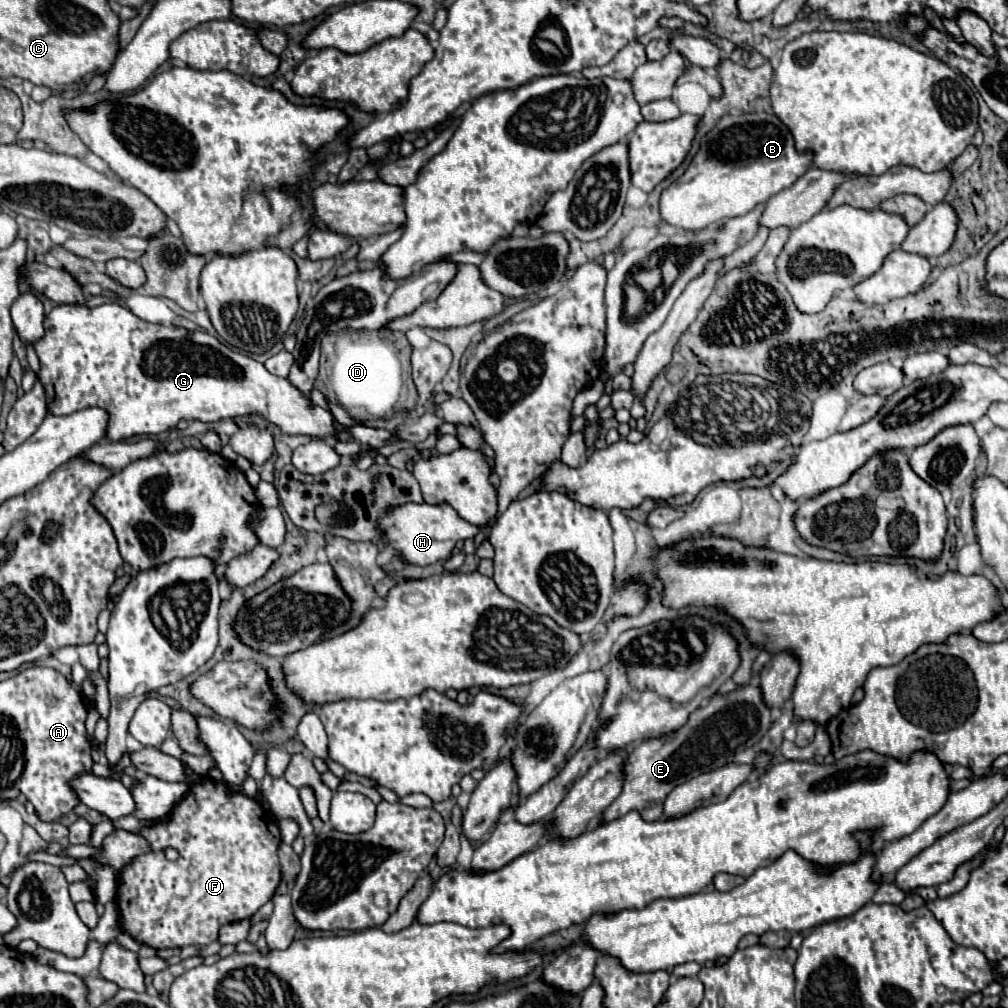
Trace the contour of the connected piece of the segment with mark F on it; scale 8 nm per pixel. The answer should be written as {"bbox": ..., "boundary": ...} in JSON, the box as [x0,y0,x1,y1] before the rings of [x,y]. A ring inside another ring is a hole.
{"bbox":[114,776,282,950],"boundary":[[[202,776],[200,782],[192,782],[188,794],[172,808],[166,820],[144,826],[138,834],[150,844],[150,852],[134,856],[120,868],[114,900],[120,914],[120,930],[132,934],[132,938],[140,944],[154,950],[208,946],[218,940],[218,930],[224,924],[252,918],[252,914],[256,914],[256,910],[274,896],[276,886],[280,884],[280,864],[276,852],[282,840],[276,816],[258,800],[230,790],[224,780],[218,782]],[[168,846],[180,852],[176,862],[168,862],[164,858],[162,850]]]}

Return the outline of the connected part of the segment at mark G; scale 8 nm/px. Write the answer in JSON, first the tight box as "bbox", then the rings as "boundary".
{"bbox":[34,302,334,442],"boundary":[[[112,302],[112,304],[100,304],[100,306],[94,306],[94,308],[88,308],[88,306],[70,306],[70,304],[58,304],[52,308],[52,312],[44,318],[44,336],[34,344],[36,346],[36,354],[40,358],[40,376],[38,380],[42,382],[44,386],[44,392],[46,392],[46,406],[48,406],[48,414],[56,414],[56,416],[68,416],[76,410],[84,410],[88,406],[96,406],[96,408],[102,408],[102,410],[108,410],[108,438],[110,442],[124,442],[132,436],[152,436],[152,434],[160,434],[160,432],[166,432],[170,428],[174,428],[178,424],[178,420],[200,420],[200,422],[216,422],[216,420],[222,420],[222,418],[236,418],[236,416],[244,416],[244,414],[260,414],[264,416],[266,420],[274,422],[284,434],[306,434],[306,436],[328,436],[334,432],[334,426],[332,426],[332,414],[318,408],[318,406],[312,406],[310,400],[306,400],[302,396],[302,392],[298,388],[294,388],[286,378],[280,378],[280,376],[274,376],[266,370],[266,366],[262,362],[256,362],[252,360],[250,356],[246,354],[240,354],[240,352],[234,352],[228,344],[220,342],[216,336],[210,336],[202,330],[196,330],[196,332],[190,332],[182,326],[162,326],[162,324],[152,324],[152,322],[146,322],[138,316],[134,316],[128,308],[120,306],[118,302]]]}

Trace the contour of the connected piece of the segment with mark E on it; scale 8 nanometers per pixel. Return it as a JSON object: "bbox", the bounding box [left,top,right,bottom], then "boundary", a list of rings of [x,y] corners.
{"bbox":[602,684,770,822],"boundary":[[[744,684],[726,696],[714,694],[706,706],[700,706],[690,714],[688,722],[680,730],[662,734],[660,738],[648,738],[632,748],[624,766],[622,794],[604,810],[602,822],[620,818],[628,810],[638,810],[644,820],[662,818],[662,804],[672,788],[686,780],[692,780],[694,776],[716,770],[716,766],[720,768],[724,764],[730,764],[734,760],[732,750],[734,754],[738,754],[746,748],[756,746],[766,736],[770,726],[770,706],[764,706],[758,686]]]}

